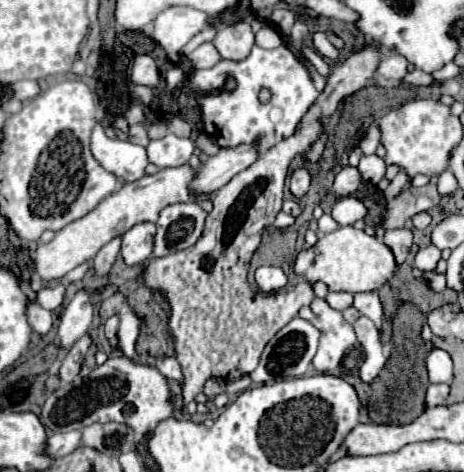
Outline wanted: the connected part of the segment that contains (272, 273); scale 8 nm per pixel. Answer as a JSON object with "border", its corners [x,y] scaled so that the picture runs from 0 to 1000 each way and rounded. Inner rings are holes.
{"border":[[[556,566],[547,578],[547,595],[565,621],[603,617],[621,600],[616,578],[603,566]]]}

